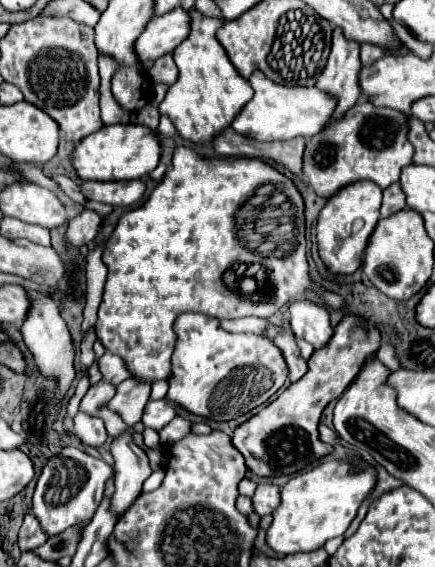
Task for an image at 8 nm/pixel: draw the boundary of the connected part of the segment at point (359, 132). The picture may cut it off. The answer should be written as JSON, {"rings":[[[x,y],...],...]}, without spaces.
{"rings":[[[358,102],[352,106],[340,122],[324,128],[320,134],[308,140],[304,150],[304,176],[318,196],[332,196],[342,186],[358,180],[372,180],[380,188],[390,186],[400,178],[404,166],[412,164],[414,146],[408,140],[408,114],[376,108],[370,102]]]}

